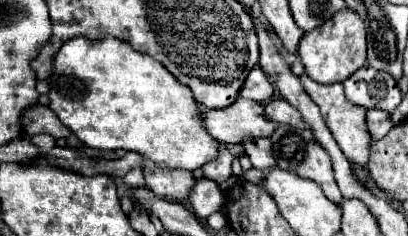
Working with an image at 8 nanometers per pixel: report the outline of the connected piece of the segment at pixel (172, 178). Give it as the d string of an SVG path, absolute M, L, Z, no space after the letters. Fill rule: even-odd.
M155 164L145 166L145 182L159 196L173 202L189 198L189 190L195 186L195 178L185 170L163 170Z

